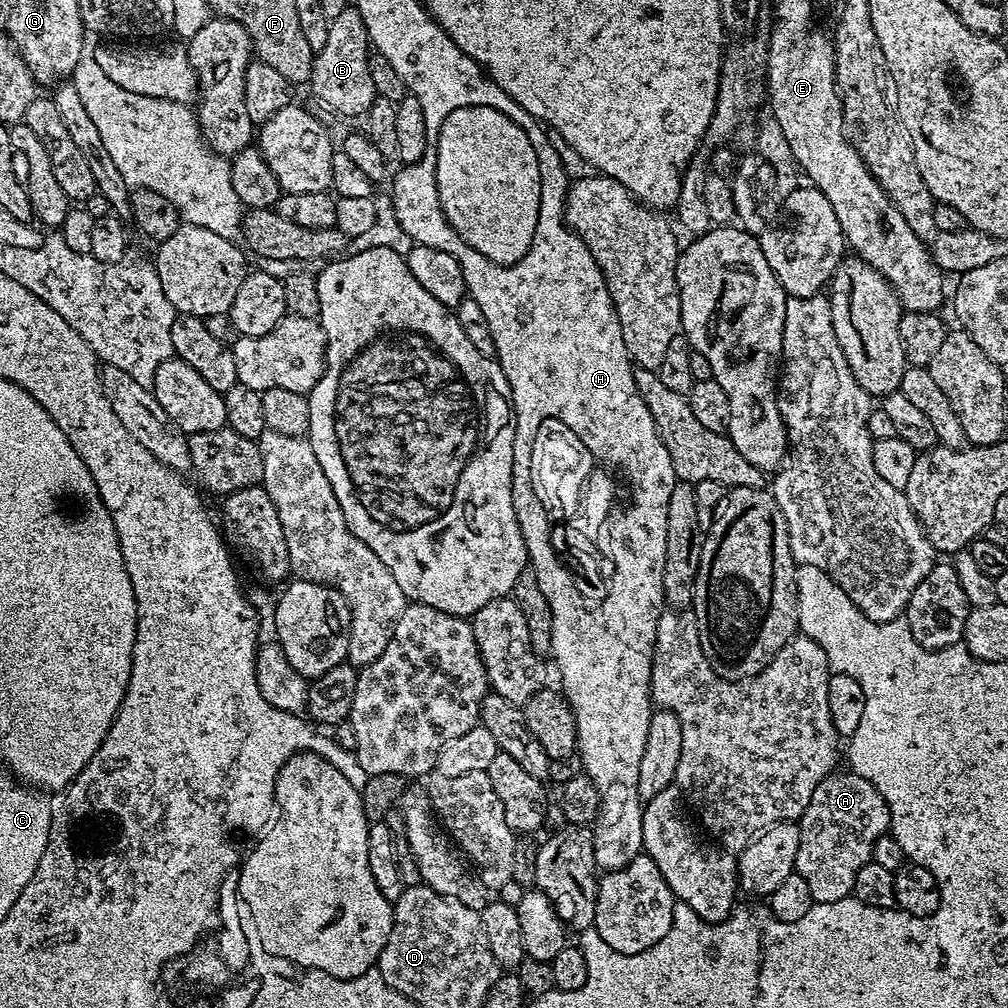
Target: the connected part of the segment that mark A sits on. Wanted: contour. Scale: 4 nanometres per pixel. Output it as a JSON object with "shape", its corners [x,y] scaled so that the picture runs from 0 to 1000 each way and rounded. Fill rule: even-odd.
{"shape":[[[844,764],[826,765],[824,770],[815,772],[808,784],[808,792],[804,792],[804,800],[793,812],[794,830],[792,831],[792,847],[790,848],[789,865],[800,875],[804,883],[807,897],[815,895],[831,895],[842,892],[846,888],[848,872],[852,863],[865,855],[865,844],[868,842],[869,833],[875,831],[883,821],[885,813],[883,804],[871,788],[871,784],[859,772],[855,772]]]}

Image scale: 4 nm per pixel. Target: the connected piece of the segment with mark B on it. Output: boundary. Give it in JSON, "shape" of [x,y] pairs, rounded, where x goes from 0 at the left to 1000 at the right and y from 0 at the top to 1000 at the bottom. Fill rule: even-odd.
{"shape":[[[344,6],[335,18],[327,21],[323,46],[313,53],[310,62],[308,88],[327,110],[337,115],[360,117],[367,109],[374,94],[371,80],[367,78],[366,51],[363,22],[359,22],[359,14],[352,6]]]}

